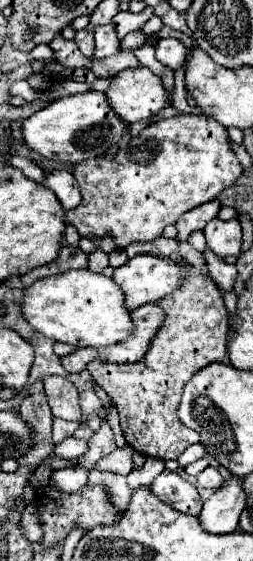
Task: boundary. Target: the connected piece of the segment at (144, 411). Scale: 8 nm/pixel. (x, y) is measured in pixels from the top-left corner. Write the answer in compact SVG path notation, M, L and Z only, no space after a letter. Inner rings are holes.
M195 267L185 269L185 281L177 293L169 293L169 297L157 303L165 309L165 325L161 325L149 353L141 361L117 365L95 359L87 365L87 371L115 401L127 443L141 455L167 461L177 459L189 445L199 443L199 433L185 427L177 417L179 399L185 383L199 369L215 361L225 361L229 315L219 287L207 273Z

